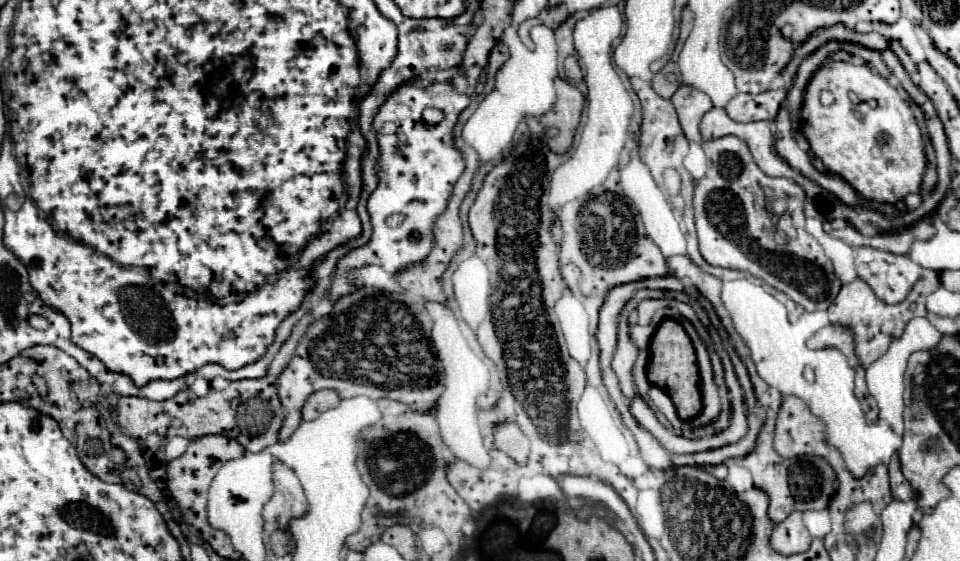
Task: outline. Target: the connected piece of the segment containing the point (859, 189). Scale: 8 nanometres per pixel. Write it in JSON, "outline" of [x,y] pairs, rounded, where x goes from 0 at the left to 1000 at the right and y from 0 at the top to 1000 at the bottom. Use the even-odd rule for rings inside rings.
{"outline":[[[865,112],[846,137],[838,187],[835,187],[835,237],[840,241],[844,266],[858,291],[858,298],[877,316],[892,344],[904,358],[933,365],[946,344],[956,344],[965,305],[963,251],[958,226],[931,155],[923,148],[904,116],[888,112]],[[863,159],[869,166],[871,184],[858,191],[854,184],[854,162]],[[883,166],[892,166],[896,184],[890,187]],[[902,180],[913,180],[915,191],[906,191]]]}

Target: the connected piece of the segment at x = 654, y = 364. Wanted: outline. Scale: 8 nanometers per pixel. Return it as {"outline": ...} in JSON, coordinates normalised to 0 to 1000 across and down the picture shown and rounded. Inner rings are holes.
{"outline":[[[694,569],[688,576],[679,615],[677,615],[679,636],[675,651],[675,679],[688,693],[694,693],[698,711],[704,722],[704,733],[708,747],[717,750],[725,743],[731,729],[731,701],[729,701],[729,668],[727,668],[727,647],[725,647],[725,629],[721,619],[719,601],[710,586],[708,576]]]}

